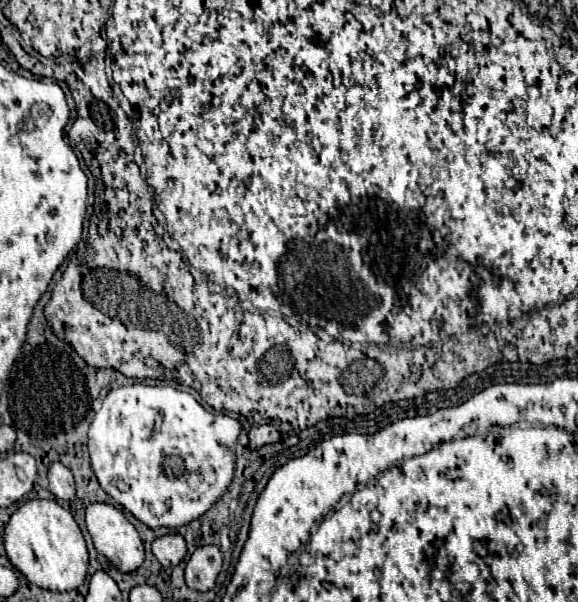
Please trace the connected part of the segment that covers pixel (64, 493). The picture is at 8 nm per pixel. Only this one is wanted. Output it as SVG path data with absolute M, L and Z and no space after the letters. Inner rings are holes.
M54 462L48 470L48 482L50 482L50 492L60 498L70 502L76 494L76 486L74 486L74 476L72 472L62 464L62 462Z

